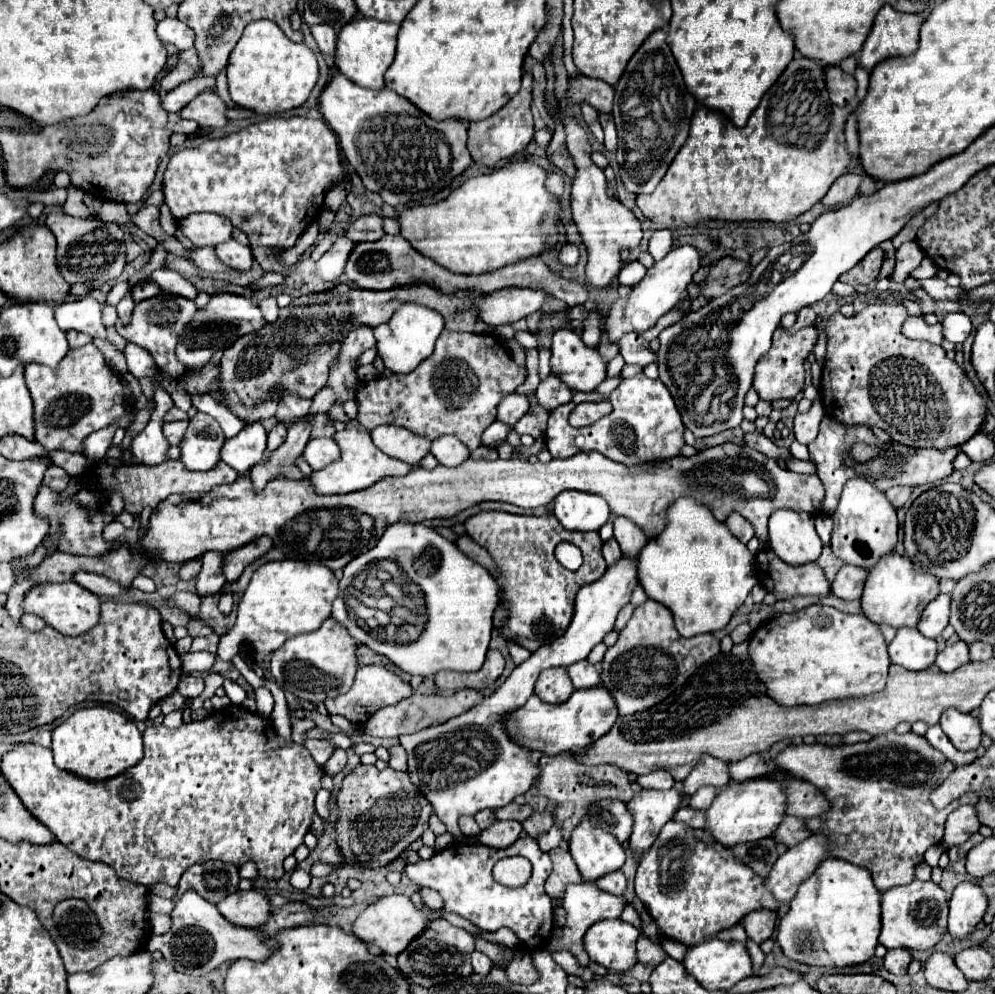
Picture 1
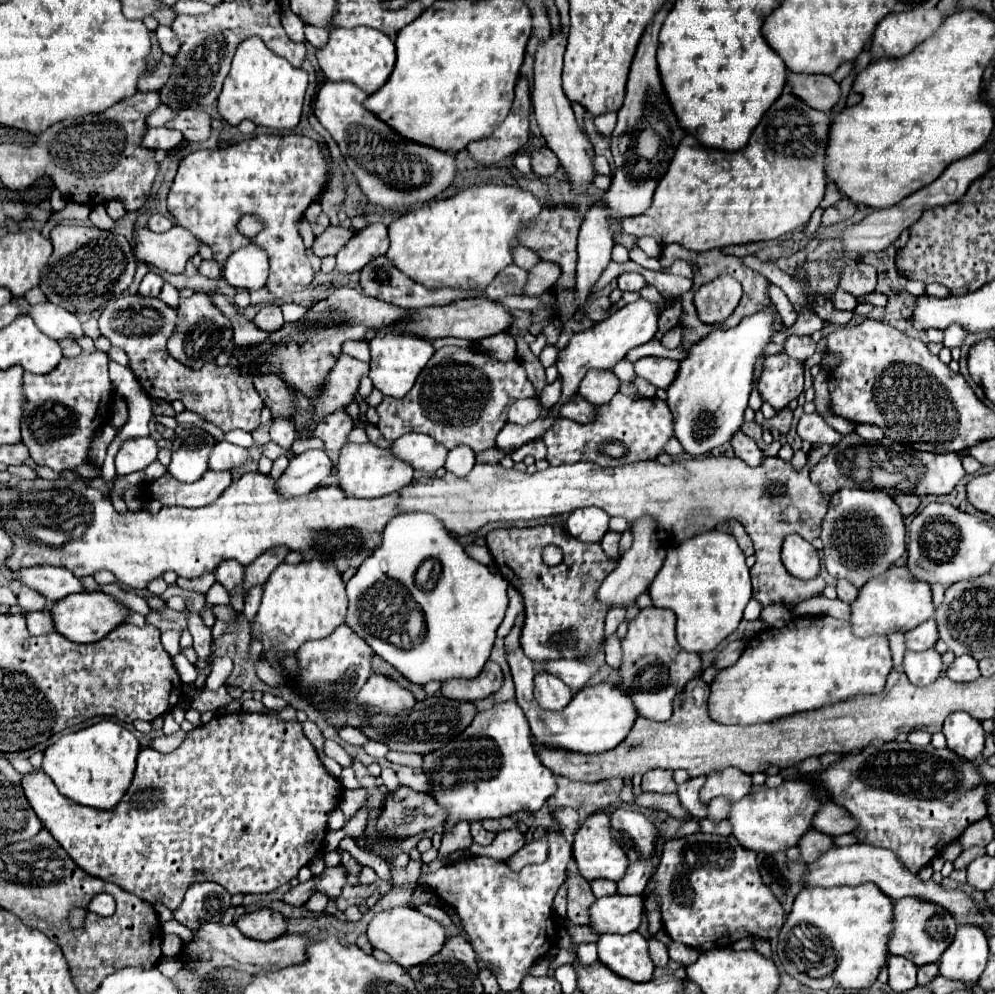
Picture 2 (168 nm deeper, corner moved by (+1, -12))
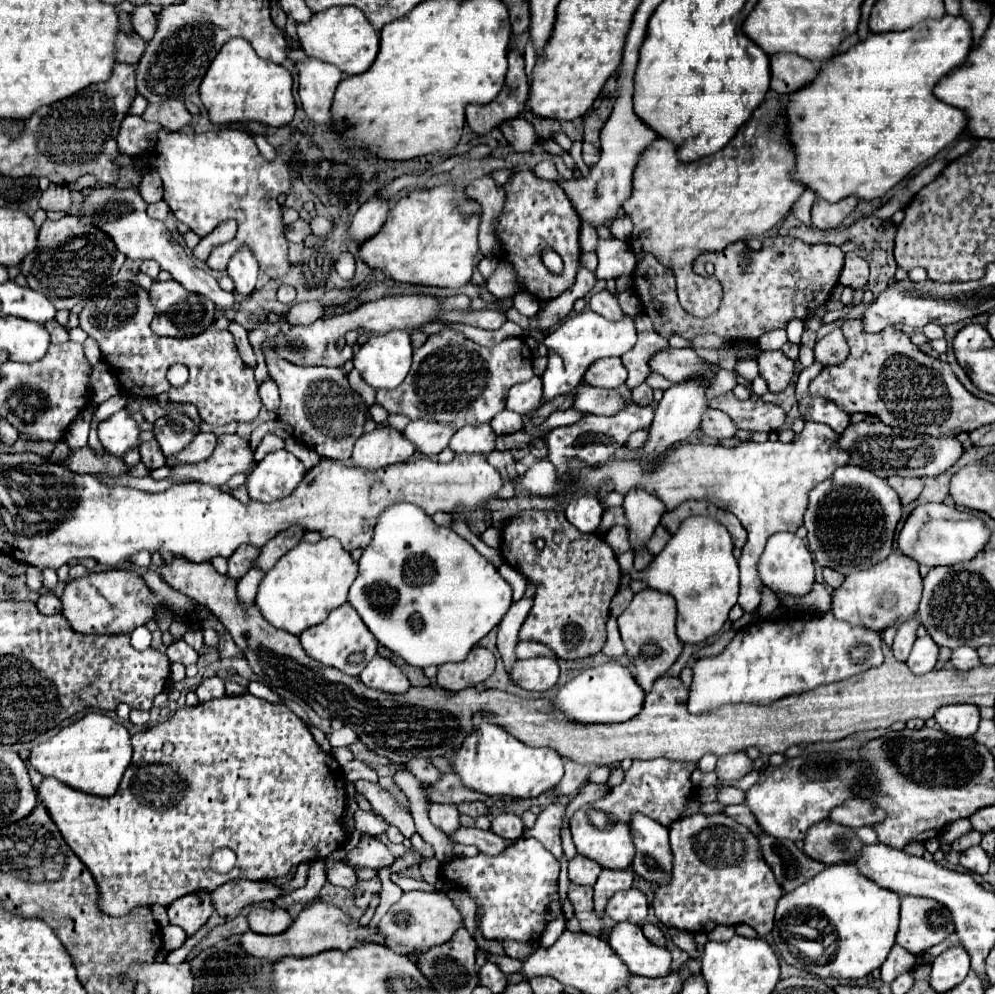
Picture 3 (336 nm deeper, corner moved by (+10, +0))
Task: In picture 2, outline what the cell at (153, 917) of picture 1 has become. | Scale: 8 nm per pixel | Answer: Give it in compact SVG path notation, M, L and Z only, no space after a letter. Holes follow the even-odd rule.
M164 935L164 943L162 943L162 953L166 957L174 957L176 953L182 951L182 939L178 935Z

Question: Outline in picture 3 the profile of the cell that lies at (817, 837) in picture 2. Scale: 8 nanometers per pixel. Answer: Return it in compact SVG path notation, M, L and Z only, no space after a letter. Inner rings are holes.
M829 819L811 825L803 839L803 851L825 865L849 861L857 849L861 849L861 841L855 837L853 829L837 825Z

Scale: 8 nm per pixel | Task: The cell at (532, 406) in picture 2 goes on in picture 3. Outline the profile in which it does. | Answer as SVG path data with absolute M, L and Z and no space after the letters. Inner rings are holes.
M533 377L509 389L507 409L517 413L529 413L539 405L539 399L541 399L541 379Z

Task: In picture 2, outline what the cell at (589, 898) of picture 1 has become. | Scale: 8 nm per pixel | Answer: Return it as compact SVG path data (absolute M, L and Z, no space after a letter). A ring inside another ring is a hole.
M610 895L594 901L590 907L590 927L596 933L620 933L626 935L636 931L642 923L644 899Z

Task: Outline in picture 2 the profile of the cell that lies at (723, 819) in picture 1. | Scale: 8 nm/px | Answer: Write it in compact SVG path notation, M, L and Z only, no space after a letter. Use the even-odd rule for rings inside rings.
M790 779L774 789L756 785L756 789L752 789L750 795L732 803L732 813L728 821L732 823L734 837L742 843L742 847L756 853L776 853L798 845L802 833L806 833L812 827L814 813L820 809L820 805L822 803L816 799L814 785L810 781Z

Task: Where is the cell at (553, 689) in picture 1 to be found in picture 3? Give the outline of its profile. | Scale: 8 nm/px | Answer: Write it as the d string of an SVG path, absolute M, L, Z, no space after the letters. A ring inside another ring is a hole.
M535 657L517 661L513 667L513 681L527 691L549 691L557 685L559 665L557 659Z

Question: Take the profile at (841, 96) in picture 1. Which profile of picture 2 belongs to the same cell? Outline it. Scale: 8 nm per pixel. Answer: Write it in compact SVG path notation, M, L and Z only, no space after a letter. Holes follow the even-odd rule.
M788 75L788 85L792 93L806 101L812 109L830 113L840 99L840 85L830 75Z

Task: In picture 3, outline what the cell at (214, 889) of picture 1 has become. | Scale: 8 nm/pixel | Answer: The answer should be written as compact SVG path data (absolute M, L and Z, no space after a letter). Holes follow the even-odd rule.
M207 891L187 893L167 907L169 923L183 927L187 935L193 935L211 917L213 911L215 907L211 903L211 893Z

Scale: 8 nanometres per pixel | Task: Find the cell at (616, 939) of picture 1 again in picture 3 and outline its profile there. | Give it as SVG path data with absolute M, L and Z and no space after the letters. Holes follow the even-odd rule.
M617 923L605 939L635 975L661 977L671 971L671 953L647 941L641 927L635 923Z

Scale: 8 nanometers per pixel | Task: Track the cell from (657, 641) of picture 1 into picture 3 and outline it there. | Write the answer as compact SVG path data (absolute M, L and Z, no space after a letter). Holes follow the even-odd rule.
M643 589L635 593L631 605L617 617L619 633L633 665L633 677L637 685L649 693L653 683L677 661L683 643L675 637L675 599L667 593Z

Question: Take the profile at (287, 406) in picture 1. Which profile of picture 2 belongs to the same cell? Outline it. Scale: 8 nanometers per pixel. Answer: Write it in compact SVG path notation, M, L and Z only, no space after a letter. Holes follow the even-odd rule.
M254 377L254 385L262 395L264 403L270 407L272 415L280 415L280 417L286 415L288 419L292 419L292 411L290 411L292 401L286 391L286 385L278 381L278 377Z

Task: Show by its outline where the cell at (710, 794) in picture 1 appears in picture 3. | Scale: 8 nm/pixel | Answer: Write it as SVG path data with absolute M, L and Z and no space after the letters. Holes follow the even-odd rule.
M719 787L717 789L717 803L721 805L735 805L741 803L745 797L745 793L737 787Z

